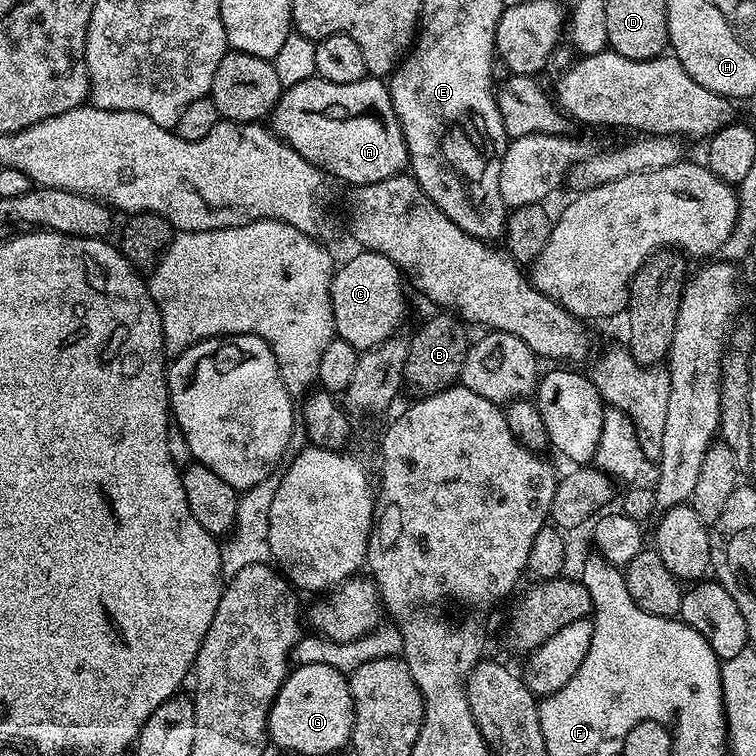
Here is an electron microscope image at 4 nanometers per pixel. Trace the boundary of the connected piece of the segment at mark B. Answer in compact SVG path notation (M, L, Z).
M440 310L435 314L437 316L430 317L408 340L404 379L409 385L413 384L420 394L441 392L453 387L460 379L470 347L469 329L465 321L447 310Z

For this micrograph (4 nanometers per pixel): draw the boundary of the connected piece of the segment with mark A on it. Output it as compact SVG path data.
M367 75L358 82L345 84L313 78L284 88L280 101L270 113L270 127L294 151L302 154L306 162L310 162L329 177L337 176L338 179L345 180L351 186L382 182L382 178L401 175L408 168L406 138L394 114L387 83L378 76Z

